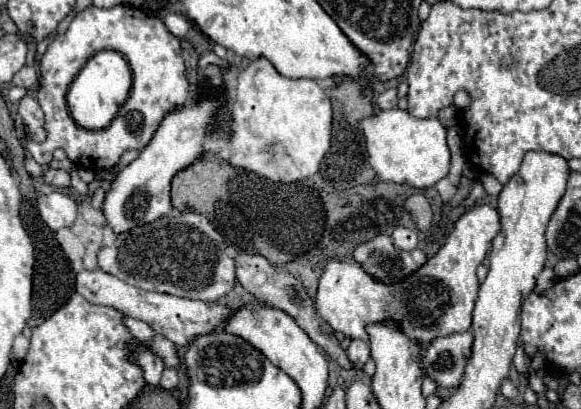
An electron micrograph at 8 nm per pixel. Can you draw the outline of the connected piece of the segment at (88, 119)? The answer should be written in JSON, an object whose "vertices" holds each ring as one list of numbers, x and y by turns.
{"vertices":[[101,50,97,52,77,74,69,92,67,92,67,106,73,120,87,130,105,128,117,114,119,106,127,100,131,90,131,68,123,54,115,50]]}

